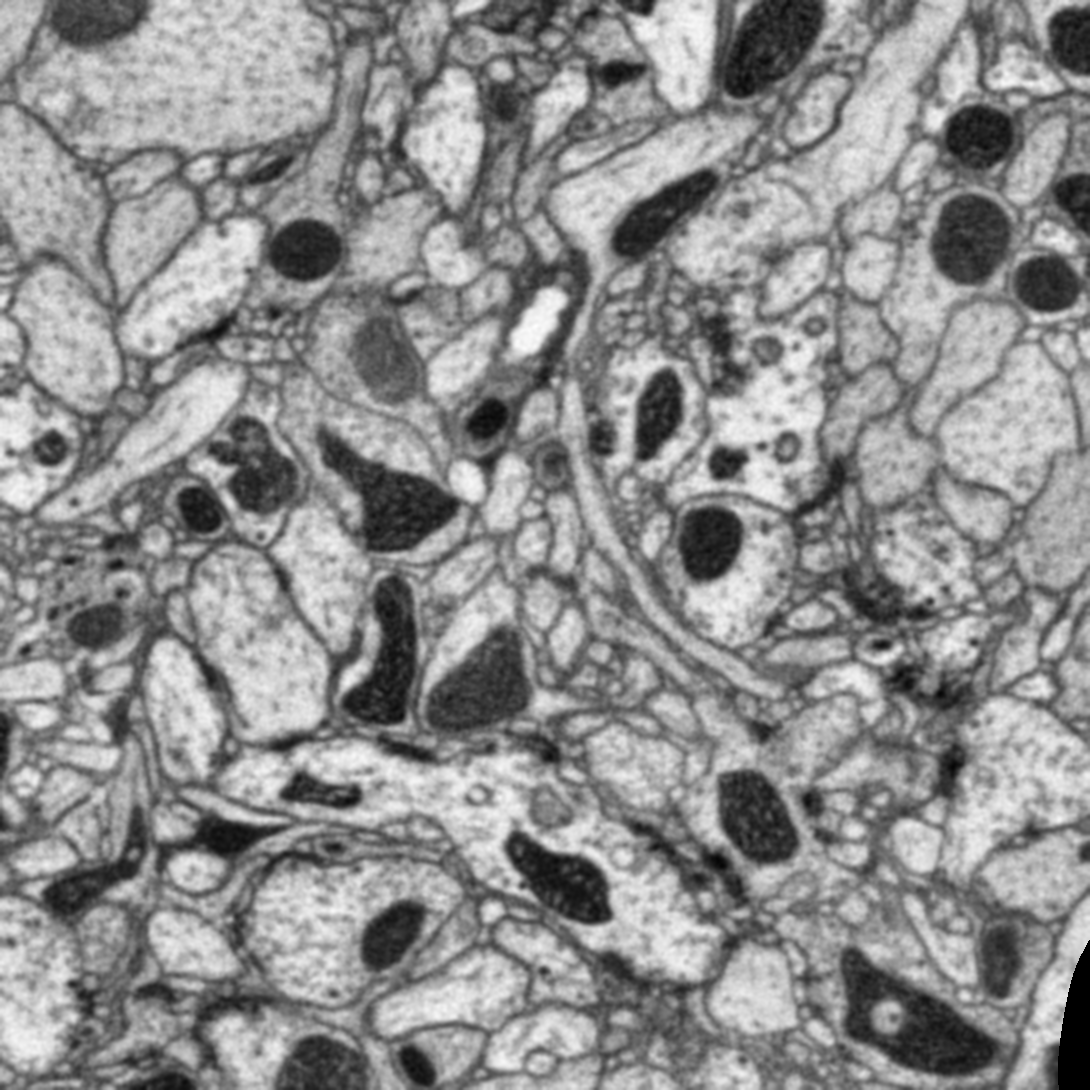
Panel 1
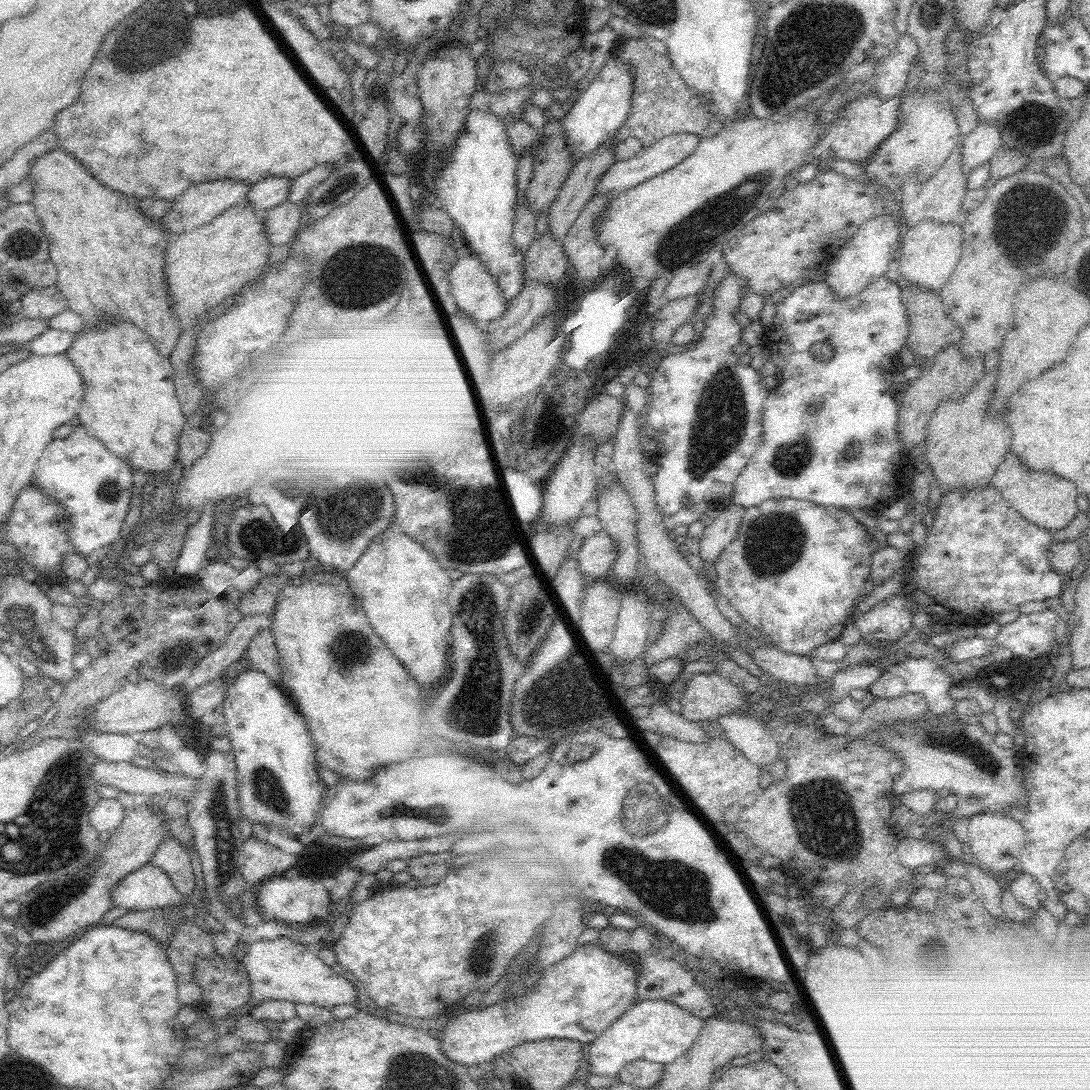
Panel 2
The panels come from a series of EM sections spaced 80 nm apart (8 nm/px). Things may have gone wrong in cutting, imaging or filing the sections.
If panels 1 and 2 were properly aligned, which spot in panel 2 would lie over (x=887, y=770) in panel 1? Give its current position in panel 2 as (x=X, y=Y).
(x=963, y=770)

